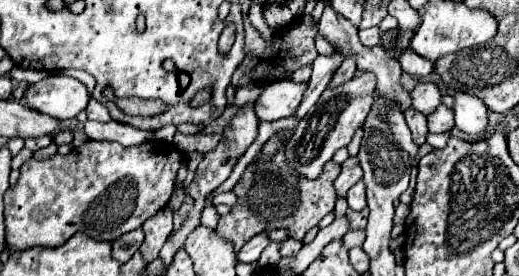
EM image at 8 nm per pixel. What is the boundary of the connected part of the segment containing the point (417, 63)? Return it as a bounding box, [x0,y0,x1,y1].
[400,48,434,78]

